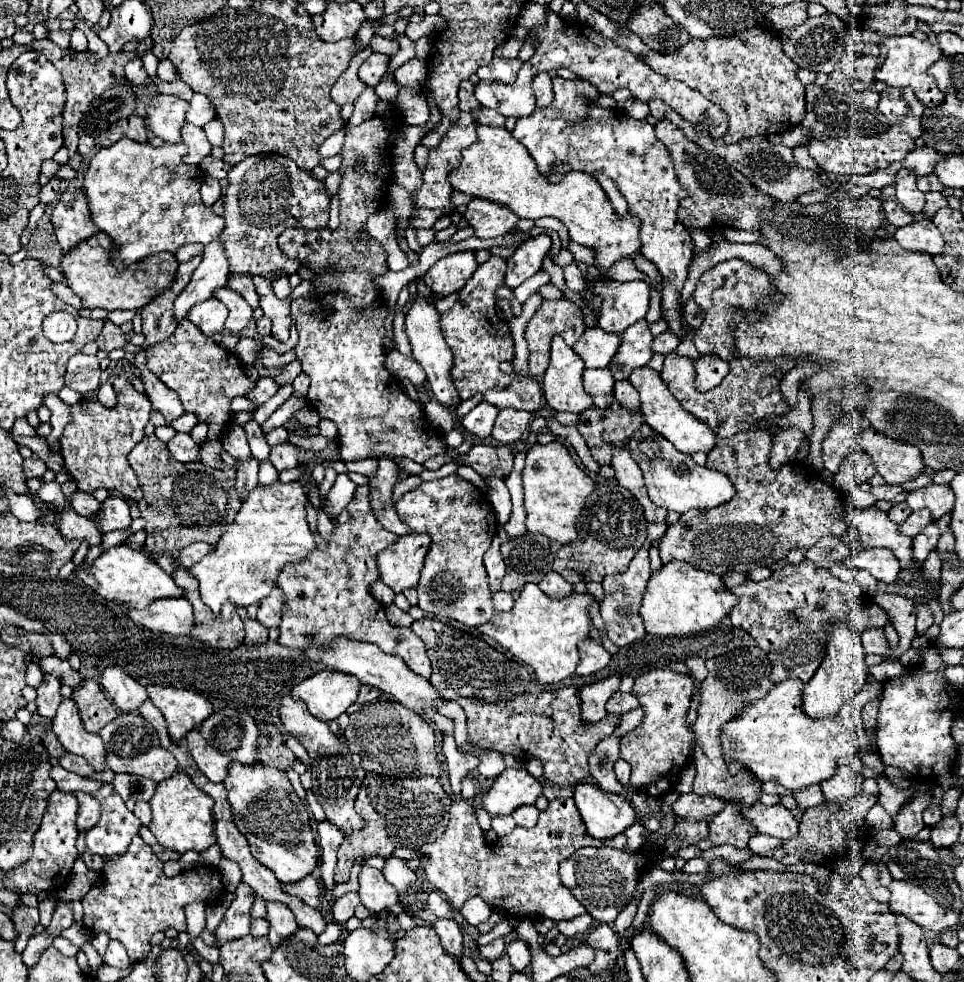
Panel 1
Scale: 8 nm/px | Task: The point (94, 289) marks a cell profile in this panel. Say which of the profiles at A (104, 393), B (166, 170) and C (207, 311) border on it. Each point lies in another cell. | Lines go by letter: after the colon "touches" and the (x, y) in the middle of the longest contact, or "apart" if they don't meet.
A: apart
B: touches (132, 262)
C: apart

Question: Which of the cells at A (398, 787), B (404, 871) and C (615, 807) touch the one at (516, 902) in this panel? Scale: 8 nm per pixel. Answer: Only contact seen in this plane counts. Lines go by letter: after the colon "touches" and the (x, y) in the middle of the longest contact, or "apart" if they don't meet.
A: touches (446, 824)
B: touches (438, 891)
C: touches (585, 827)

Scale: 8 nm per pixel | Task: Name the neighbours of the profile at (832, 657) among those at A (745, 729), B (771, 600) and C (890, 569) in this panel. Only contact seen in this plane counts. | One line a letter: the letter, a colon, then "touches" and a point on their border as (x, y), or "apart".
A: touches (803, 708)
B: touches (825, 645)
C: apart

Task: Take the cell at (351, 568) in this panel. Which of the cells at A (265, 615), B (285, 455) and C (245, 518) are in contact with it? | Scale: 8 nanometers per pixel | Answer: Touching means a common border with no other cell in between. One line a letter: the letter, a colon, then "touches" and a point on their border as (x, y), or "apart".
A: touches (283, 603)
B: apart
C: touches (292, 563)

